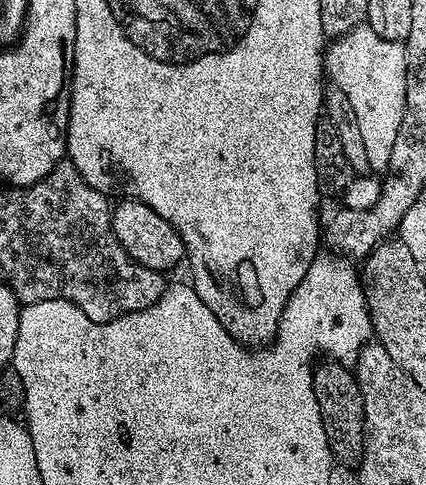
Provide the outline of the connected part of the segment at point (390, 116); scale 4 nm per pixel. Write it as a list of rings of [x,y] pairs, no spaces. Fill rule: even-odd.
[[[364,23],[332,40],[325,53],[325,73],[330,84],[345,91],[345,96],[361,123],[361,139],[369,154],[372,170],[390,170],[393,143],[401,131],[407,102],[407,51],[404,42],[390,41]]]

